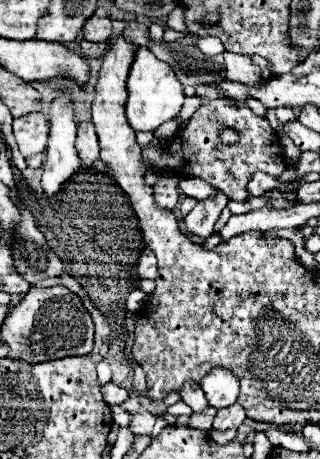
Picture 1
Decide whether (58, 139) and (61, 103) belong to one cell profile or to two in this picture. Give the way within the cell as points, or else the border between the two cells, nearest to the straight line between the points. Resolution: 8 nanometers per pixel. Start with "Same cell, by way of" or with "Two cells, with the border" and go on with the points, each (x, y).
Same cell, by way of (65, 121)

